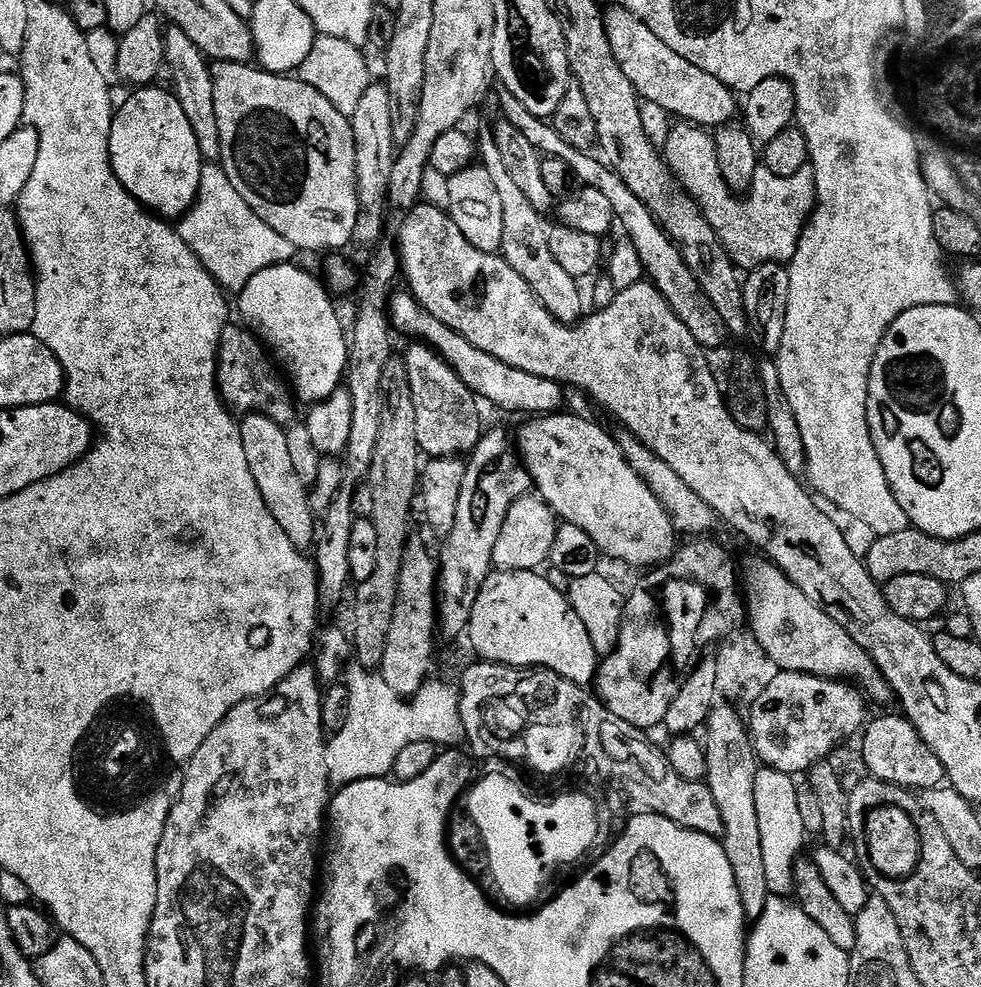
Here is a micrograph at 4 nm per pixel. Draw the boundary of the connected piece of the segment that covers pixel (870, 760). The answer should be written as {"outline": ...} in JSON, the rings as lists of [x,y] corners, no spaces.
{"outline":[[[903,715],[880,716],[863,729],[864,764],[869,777],[895,784],[897,788],[927,790],[941,787],[945,783],[944,767],[938,762],[938,754],[922,742],[916,727]]]}

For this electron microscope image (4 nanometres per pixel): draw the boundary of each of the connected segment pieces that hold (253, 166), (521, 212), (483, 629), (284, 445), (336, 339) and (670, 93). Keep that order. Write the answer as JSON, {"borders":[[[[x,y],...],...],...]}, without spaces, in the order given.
{"borders":[[[[216,62],[211,70],[214,114],[218,114],[218,135],[222,138],[219,163],[226,170],[226,178],[230,178],[230,186],[242,194],[246,206],[250,206],[270,230],[278,230],[278,234],[301,253],[332,252],[335,248],[349,247],[359,216],[351,119],[322,98],[314,86],[306,86],[306,82],[295,75],[265,72],[251,63]]],[[[491,131],[478,136],[478,156],[498,189],[498,199],[502,201],[502,246],[499,255],[503,256],[504,261],[514,270],[518,270],[518,274],[522,274],[530,290],[534,290],[542,306],[550,310],[554,319],[563,324],[579,324],[586,316],[586,296],[584,298],[580,293],[581,285],[573,276],[566,274],[566,270],[562,270],[561,264],[554,259],[548,237],[549,221],[544,221],[547,219],[542,213],[530,206],[514,178],[510,178],[510,170],[506,170],[506,162],[502,159],[502,150],[498,150],[498,142]]],[[[493,571],[486,578],[482,590],[478,594],[478,602],[474,602],[474,614],[468,623],[467,639],[472,639],[472,648],[481,661],[490,664],[509,664],[518,669],[548,669],[574,684],[588,686],[598,676],[598,657],[594,650],[594,642],[590,642],[590,634],[586,634],[586,626],[582,626],[582,618],[573,610],[567,595],[554,586],[550,586],[547,575],[539,571],[502,572]]],[[[257,412],[245,415],[239,425],[242,450],[246,450],[246,463],[250,466],[250,474],[254,474],[254,482],[258,482],[258,490],[262,490],[262,498],[270,514],[274,514],[274,522],[278,522],[278,526],[286,530],[286,538],[290,538],[296,548],[311,549],[318,535],[318,518],[310,510],[310,488],[302,484],[290,459],[285,425]]],[[[292,262],[275,264],[254,274],[238,293],[239,319],[255,333],[282,369],[295,399],[301,405],[311,406],[330,398],[330,394],[342,387],[348,370],[350,340],[345,325],[344,328],[340,325],[329,289],[321,281],[320,285],[306,269],[294,265]]],[[[619,6],[607,9],[604,25],[606,38],[610,38],[610,50],[641,101],[654,102],[677,121],[687,122],[701,130],[715,130],[737,119],[737,93],[714,78],[714,74],[706,74],[706,70],[694,66],[694,62],[686,62],[682,54],[674,54],[674,50],[670,50],[670,46],[646,26],[646,22],[639,20],[630,10]]]]}

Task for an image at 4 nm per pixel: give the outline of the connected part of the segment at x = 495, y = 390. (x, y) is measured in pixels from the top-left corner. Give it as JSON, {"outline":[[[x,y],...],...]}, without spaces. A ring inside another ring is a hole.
{"outline":[[[397,291],[390,301],[390,319],[393,329],[399,335],[401,332],[404,336],[412,336],[408,338],[423,342],[435,350],[481,401],[489,400],[494,407],[501,408],[504,412],[532,412],[528,414],[536,418],[556,414],[563,409],[560,407],[564,404],[565,385],[554,382],[550,378],[538,378],[538,374],[526,374],[526,370],[506,366],[506,362],[498,362],[498,358],[486,354],[486,350],[478,350],[478,346],[462,338],[462,334],[438,322],[438,318],[434,318],[434,314],[425,310],[413,298],[411,292],[400,291]]]}

